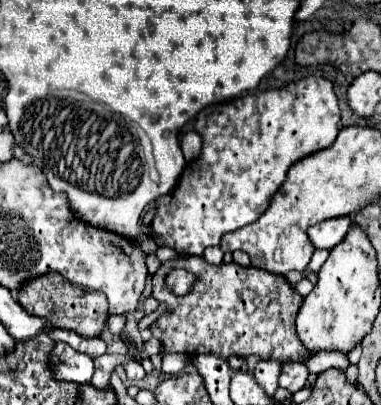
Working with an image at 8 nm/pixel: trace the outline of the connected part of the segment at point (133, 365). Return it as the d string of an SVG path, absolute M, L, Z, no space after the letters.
M132 360L132 362L128 362L128 364L124 364L124 370L126 370L126 376L130 378L130 380L142 380L144 378L144 368L142 368L142 364L140 362L136 362L136 360Z

